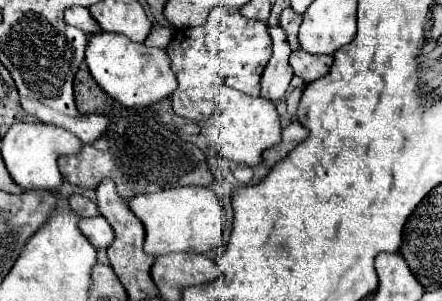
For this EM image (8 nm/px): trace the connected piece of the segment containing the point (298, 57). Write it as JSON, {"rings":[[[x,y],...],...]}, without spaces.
{"rings":[[[301,49],[293,51],[291,59],[289,59],[293,73],[299,75],[305,83],[311,83],[311,81],[327,75],[331,69],[331,63],[333,63],[331,55],[307,55]]]}

